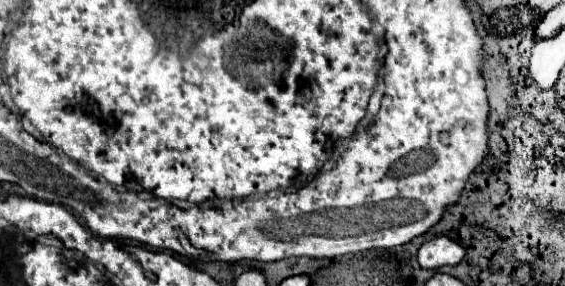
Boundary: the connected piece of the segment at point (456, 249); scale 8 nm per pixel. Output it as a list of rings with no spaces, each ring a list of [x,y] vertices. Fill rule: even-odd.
[[[436,237],[426,241],[418,249],[418,263],[424,269],[438,269],[444,265],[458,265],[464,257],[464,247],[448,237]]]

